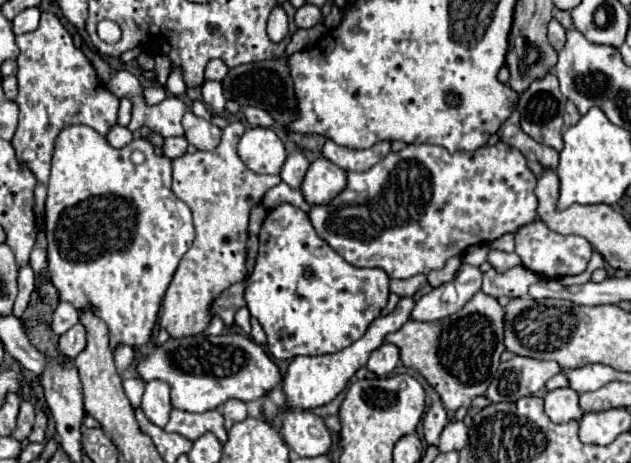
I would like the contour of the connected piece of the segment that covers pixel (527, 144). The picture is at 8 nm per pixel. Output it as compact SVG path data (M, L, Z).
M515 109L513 115L499 127L497 135L499 135L499 139L501 139L503 143L519 149L519 151L525 155L525 159L527 159L527 163L529 163L529 169L531 169L537 177L543 173L545 167L553 167L553 169L555 169L557 163L559 163L559 153L557 153L555 149L533 141L531 137L527 137L527 133L523 133L523 131L519 129L519 113L517 113L517 109Z

